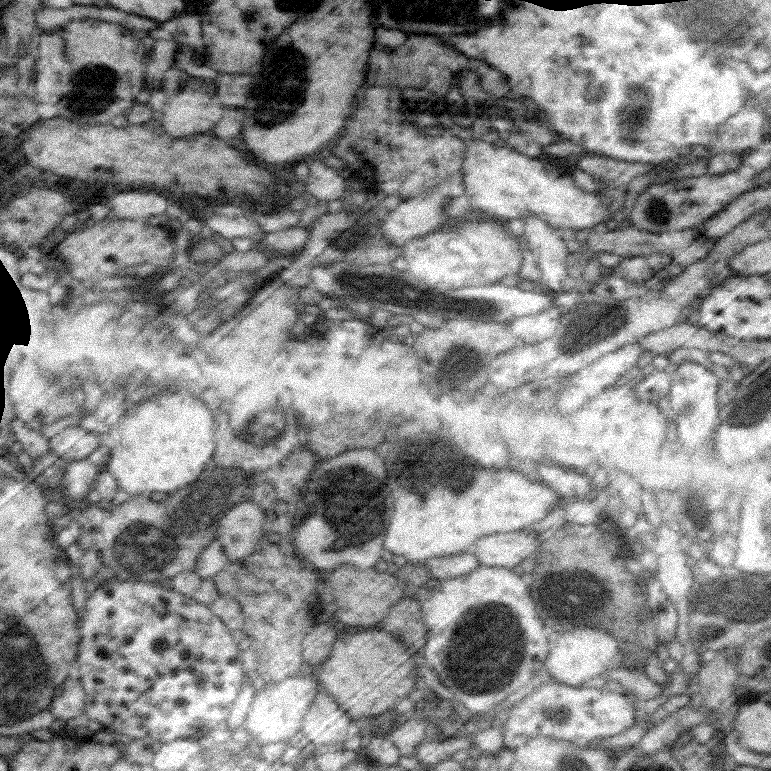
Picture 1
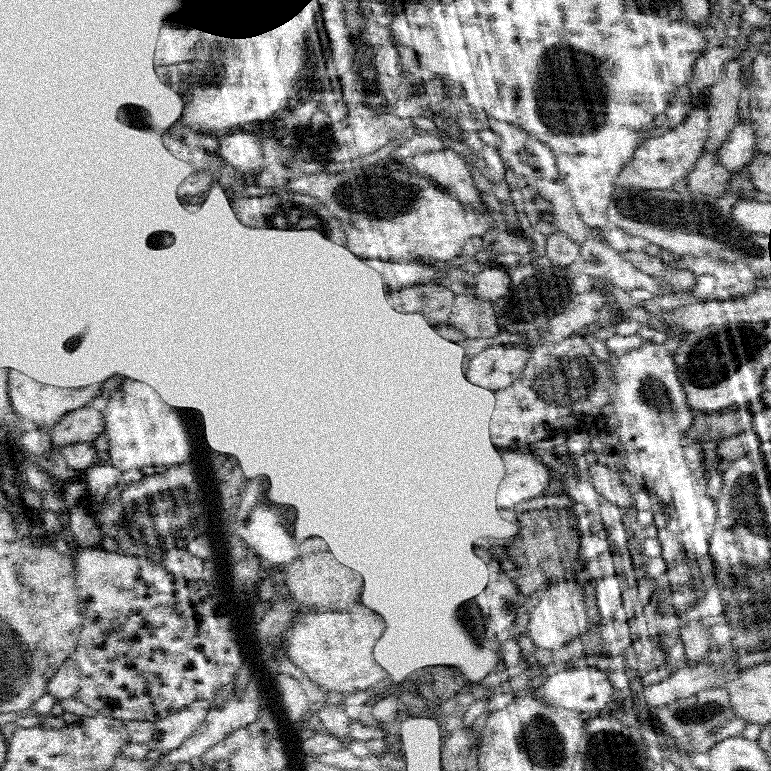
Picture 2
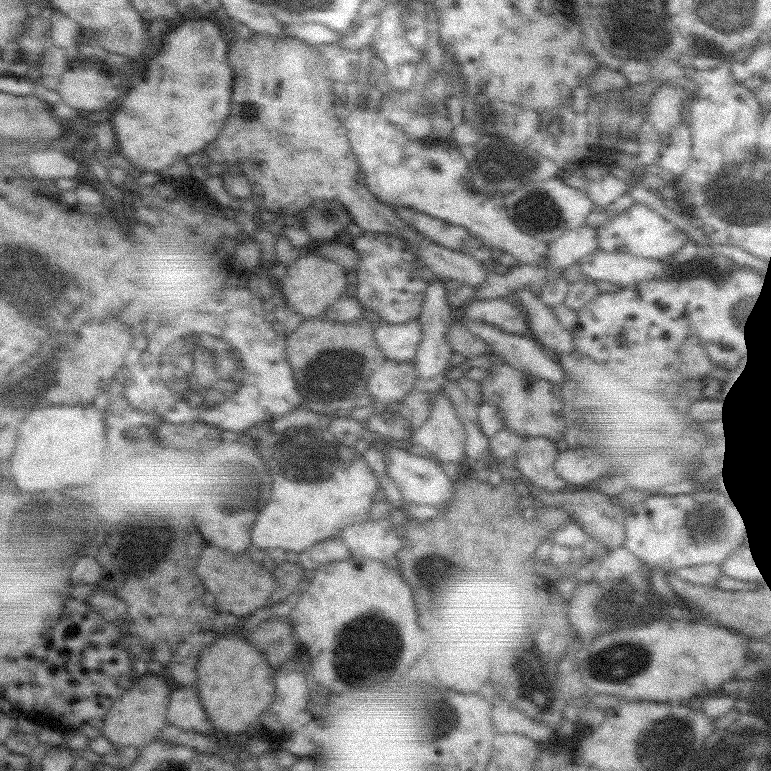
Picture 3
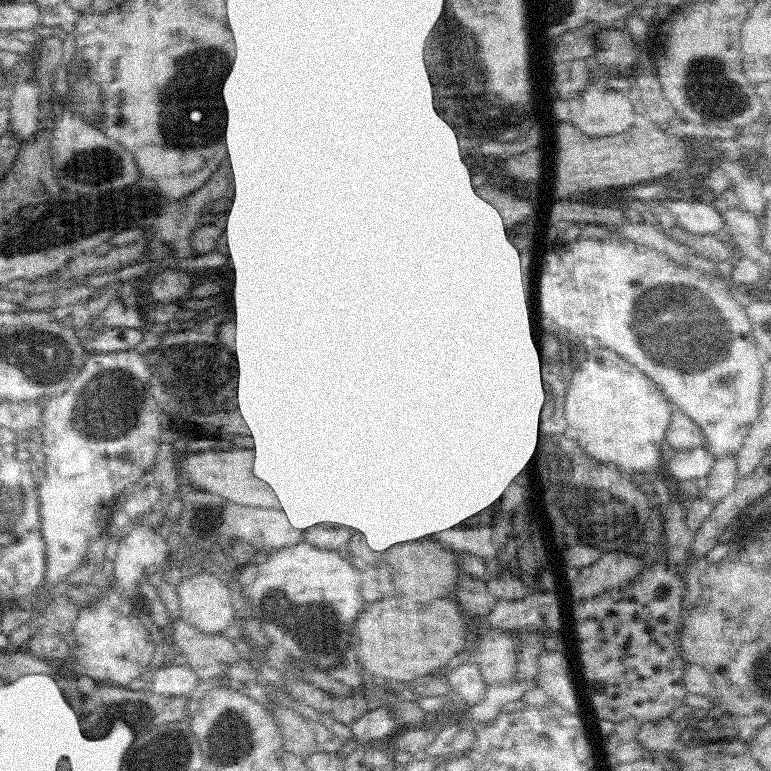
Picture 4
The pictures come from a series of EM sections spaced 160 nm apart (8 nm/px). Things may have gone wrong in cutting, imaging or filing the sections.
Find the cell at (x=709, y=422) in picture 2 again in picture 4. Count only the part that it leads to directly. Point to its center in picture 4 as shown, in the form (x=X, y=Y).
(x=14, y=416)

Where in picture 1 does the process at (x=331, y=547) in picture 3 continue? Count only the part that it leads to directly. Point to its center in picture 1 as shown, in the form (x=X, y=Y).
(x=441, y=568)

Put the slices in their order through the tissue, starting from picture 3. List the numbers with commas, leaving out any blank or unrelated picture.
3, 1, 2, 4

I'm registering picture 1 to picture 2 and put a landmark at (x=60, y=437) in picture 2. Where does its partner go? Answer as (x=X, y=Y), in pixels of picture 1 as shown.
(x=70, y=453)

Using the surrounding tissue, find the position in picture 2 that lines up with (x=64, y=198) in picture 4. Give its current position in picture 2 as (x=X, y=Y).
(x=707, y=199)

